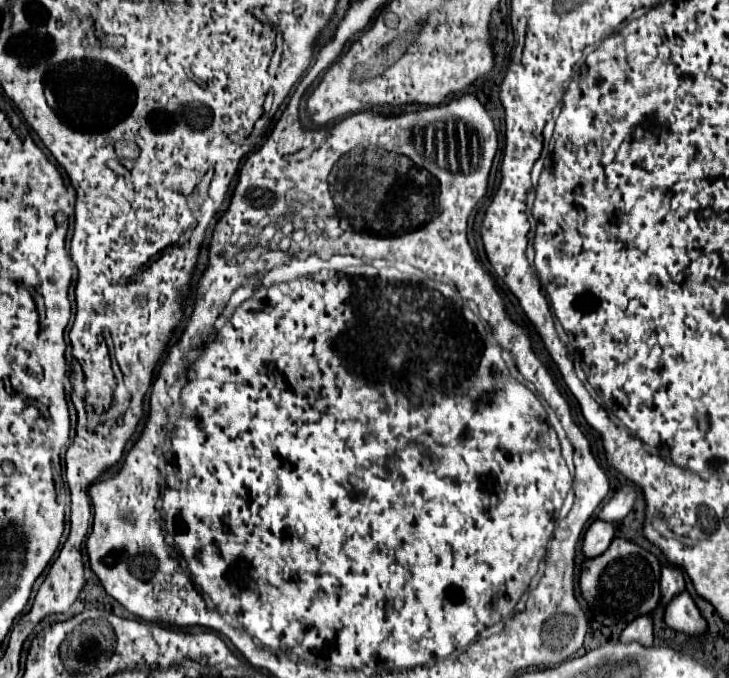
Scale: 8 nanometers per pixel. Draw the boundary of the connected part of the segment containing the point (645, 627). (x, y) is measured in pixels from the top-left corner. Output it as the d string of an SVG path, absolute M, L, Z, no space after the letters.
M641 616L637 620L633 620L631 624L627 624L627 628L619 634L619 642L629 644L629 642L637 642L641 646L651 646L653 644L653 626L651 626L651 618L649 616Z

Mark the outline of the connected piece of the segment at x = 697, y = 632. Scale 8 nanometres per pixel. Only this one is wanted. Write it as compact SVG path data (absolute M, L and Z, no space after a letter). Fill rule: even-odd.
M683 592L669 602L663 620L671 630L687 634L689 638L699 638L707 630L707 622L699 614L699 608L695 606L689 592Z

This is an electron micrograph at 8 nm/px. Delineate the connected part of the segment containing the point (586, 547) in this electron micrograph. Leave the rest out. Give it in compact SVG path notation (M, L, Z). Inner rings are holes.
M595 520L583 536L583 556L595 558L595 556L603 554L609 548L613 536L615 536L615 528L611 522Z

